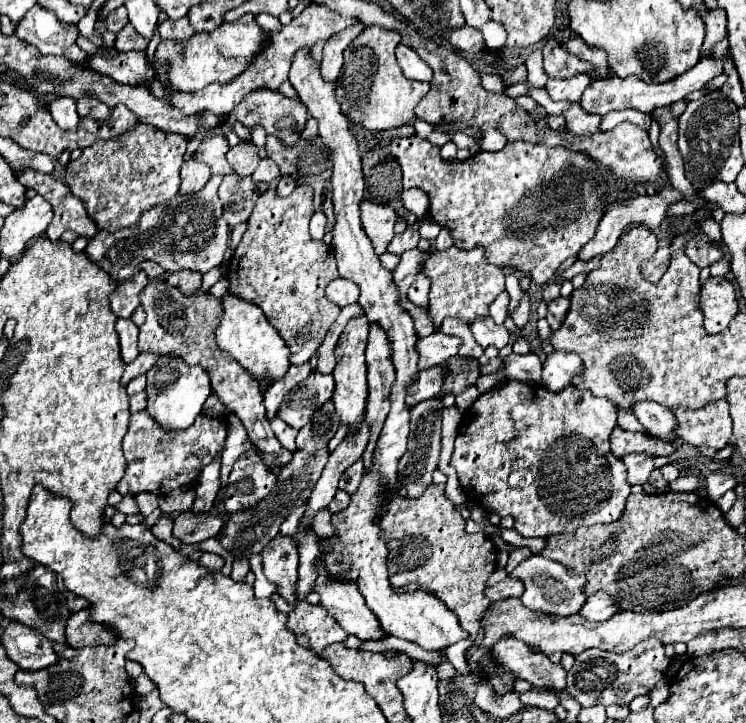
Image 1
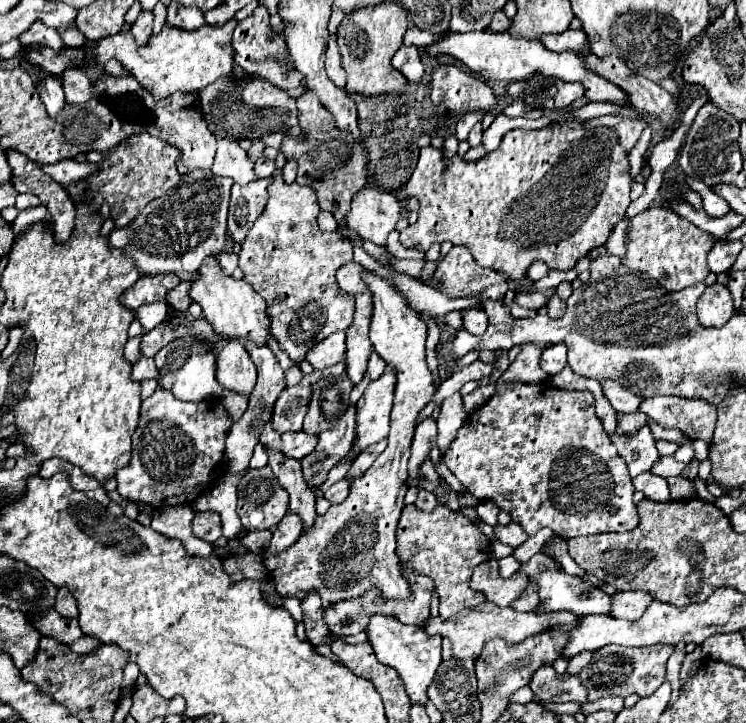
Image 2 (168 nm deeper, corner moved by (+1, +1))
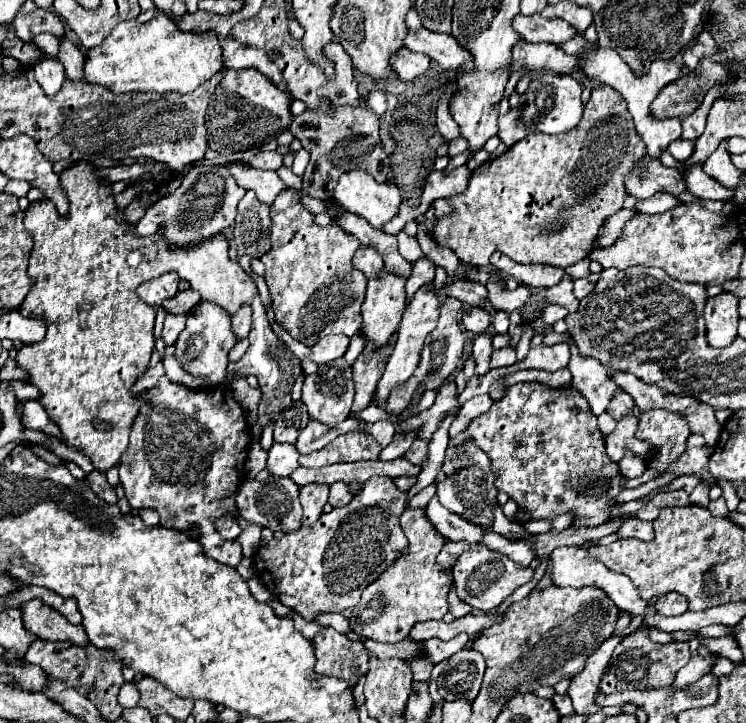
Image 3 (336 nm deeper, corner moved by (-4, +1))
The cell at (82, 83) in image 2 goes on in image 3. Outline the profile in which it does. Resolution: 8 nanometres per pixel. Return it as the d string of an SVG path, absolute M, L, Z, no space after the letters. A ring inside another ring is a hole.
M68 39L62 41L60 53L58 53L58 61L64 65L66 69L66 77L72 81L82 81L84 79L84 53Z

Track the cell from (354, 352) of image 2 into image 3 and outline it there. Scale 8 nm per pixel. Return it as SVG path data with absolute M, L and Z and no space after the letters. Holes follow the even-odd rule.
M386 269L368 281L366 299L362 303L362 337L374 343L374 349L386 345L388 337L398 329L406 309L406 279Z

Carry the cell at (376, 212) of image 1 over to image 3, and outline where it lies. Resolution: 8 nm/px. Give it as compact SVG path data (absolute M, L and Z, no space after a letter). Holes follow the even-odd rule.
M348 171L338 179L334 199L358 217L364 217L374 229L384 229L398 215L402 197L396 185L376 183L366 171Z

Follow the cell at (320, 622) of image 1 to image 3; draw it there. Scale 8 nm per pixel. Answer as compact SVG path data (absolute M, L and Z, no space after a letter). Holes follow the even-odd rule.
M406 509L400 517L400 525L408 537L406 555L400 557L386 573L382 573L372 585L362 591L360 603L352 609L350 629L356 635L364 635L374 641L398 643L408 637L410 629L420 621L442 619L448 611L448 589L452 577L436 565L436 553L442 549L444 539L426 519L424 509Z

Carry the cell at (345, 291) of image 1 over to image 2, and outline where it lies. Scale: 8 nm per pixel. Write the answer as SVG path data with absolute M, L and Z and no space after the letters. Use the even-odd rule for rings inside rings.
M355 261L345 263L339 271L337 271L337 283L345 293L363 293L367 289L367 283L363 281L363 267Z

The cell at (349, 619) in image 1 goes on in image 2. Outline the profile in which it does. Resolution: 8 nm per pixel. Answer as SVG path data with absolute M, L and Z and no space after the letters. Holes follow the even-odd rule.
M371 617L369 619L369 643L375 649L375 655L381 663L397 669L405 683L405 691L411 699L411 703L425 705L429 701L427 687L435 677L435 671L441 663L441 635L425 635L421 627L415 625L403 625L395 617Z

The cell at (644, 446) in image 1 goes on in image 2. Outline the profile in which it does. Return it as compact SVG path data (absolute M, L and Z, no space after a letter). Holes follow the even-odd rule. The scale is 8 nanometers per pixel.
M617 413L617 429L615 433L635 433L639 425L645 425L647 417L645 413Z

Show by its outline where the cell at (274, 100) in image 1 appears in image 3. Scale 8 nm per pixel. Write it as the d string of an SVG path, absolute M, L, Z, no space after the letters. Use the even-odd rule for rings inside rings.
M226 69L222 81L210 97L206 113L210 149L218 153L236 153L268 143L276 133L292 123L290 105L290 95L276 85L270 85L268 77L258 69Z

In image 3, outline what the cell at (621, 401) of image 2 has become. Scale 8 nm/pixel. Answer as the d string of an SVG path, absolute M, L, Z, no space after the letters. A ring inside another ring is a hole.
M550 331L544 335L544 345L554 345L554 343L562 343L562 341L568 341L570 349L572 349L572 357L568 363L568 369L572 373L572 387L586 395L594 415L604 413L610 399L618 391L616 381L606 373L606 367L600 361L582 357L578 353L574 341L568 337L568 333L558 335L558 333Z

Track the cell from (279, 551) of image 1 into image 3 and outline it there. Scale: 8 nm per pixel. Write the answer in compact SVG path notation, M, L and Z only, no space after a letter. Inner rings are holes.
M304 485L300 489L300 505L304 511L302 527L310 527L320 519L326 501L328 501L328 485Z

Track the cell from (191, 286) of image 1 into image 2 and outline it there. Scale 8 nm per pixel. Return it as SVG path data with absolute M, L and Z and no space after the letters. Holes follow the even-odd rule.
M181 281L175 289L171 289L165 297L167 305L175 311L187 311L187 307L191 305L191 297L189 297L189 289L191 289L191 283L189 281Z

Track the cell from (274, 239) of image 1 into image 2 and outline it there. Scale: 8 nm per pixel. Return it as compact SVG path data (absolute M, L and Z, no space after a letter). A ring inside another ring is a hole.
M275 177L273 183L267 187L269 201L265 213L255 221L249 237L241 245L239 253L239 267L245 271L245 281L253 285L253 289L267 301L267 313L271 319L271 333L279 341L279 345L289 353L289 357L299 363L305 359L307 349L315 343L323 341L335 331L347 331L353 321L355 297L343 293L337 285L335 273L345 261L353 259L353 245L351 241L343 239L337 231L325 233L317 227L317 195L309 187L301 187L297 183L285 185L283 177Z

